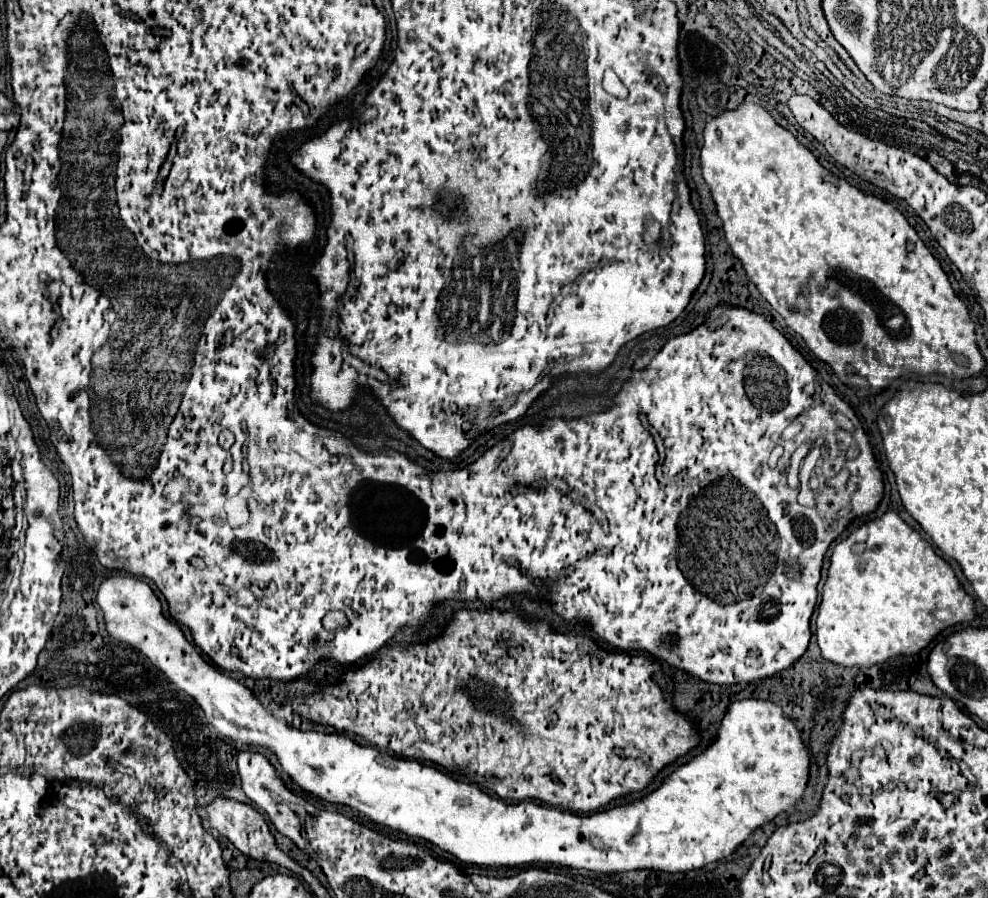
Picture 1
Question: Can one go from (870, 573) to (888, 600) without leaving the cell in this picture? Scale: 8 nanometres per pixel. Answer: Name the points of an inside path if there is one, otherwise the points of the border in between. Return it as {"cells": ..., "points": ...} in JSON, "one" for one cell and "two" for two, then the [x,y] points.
{"cells":"one","points":[[883,607]]}

